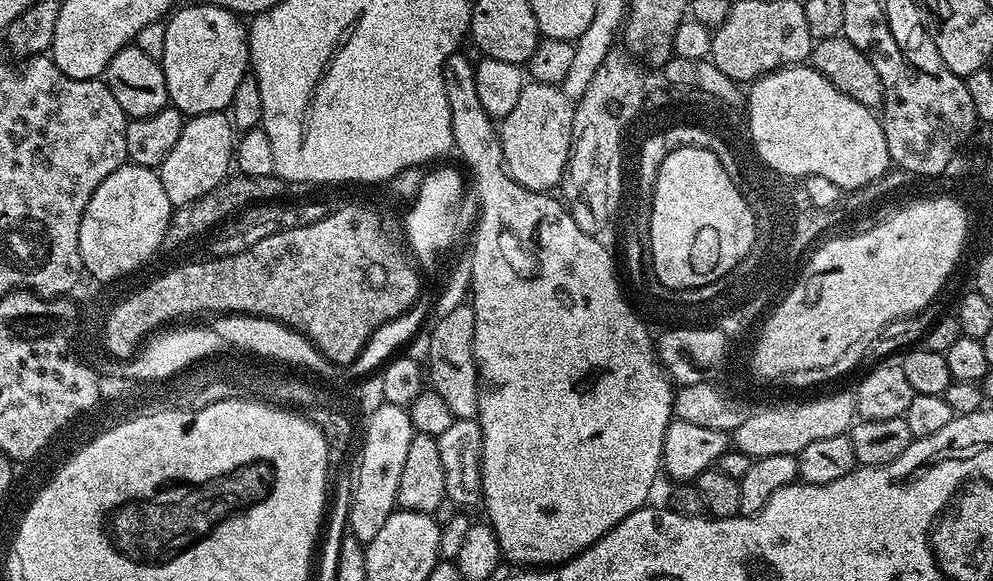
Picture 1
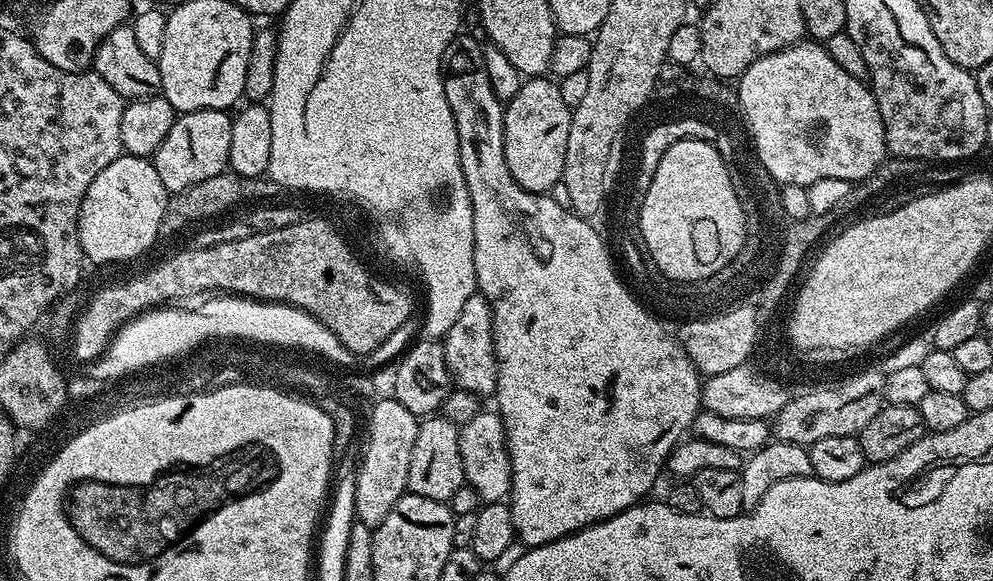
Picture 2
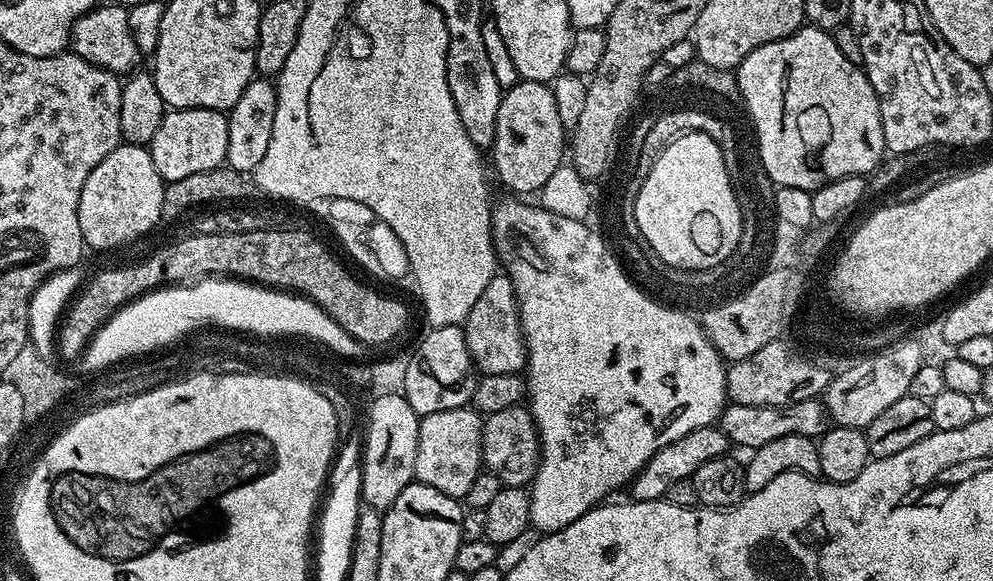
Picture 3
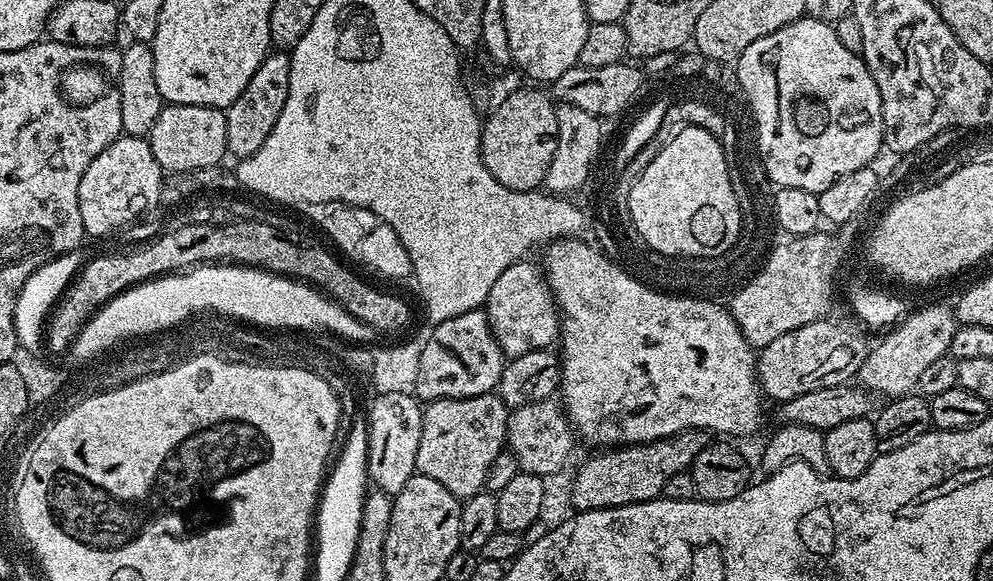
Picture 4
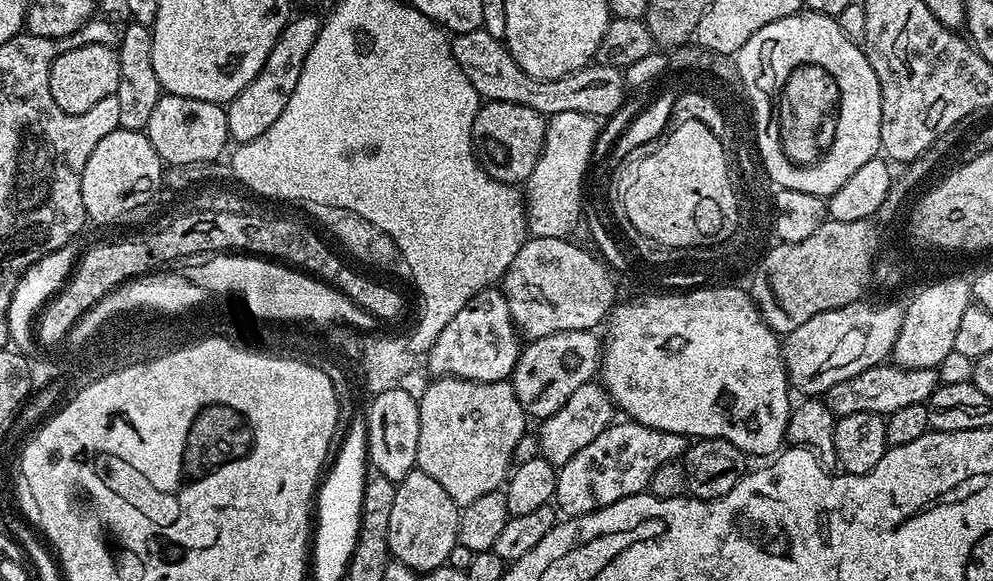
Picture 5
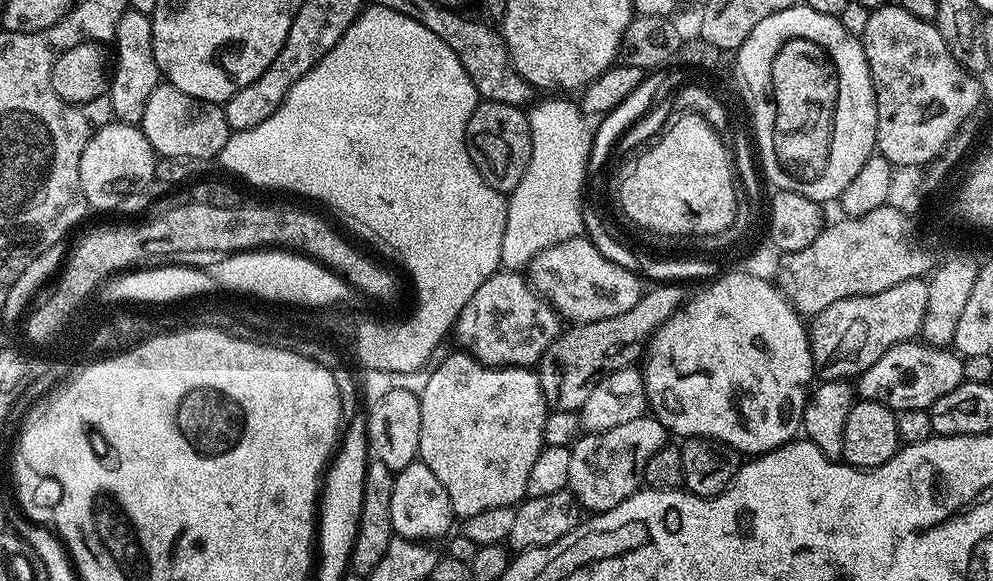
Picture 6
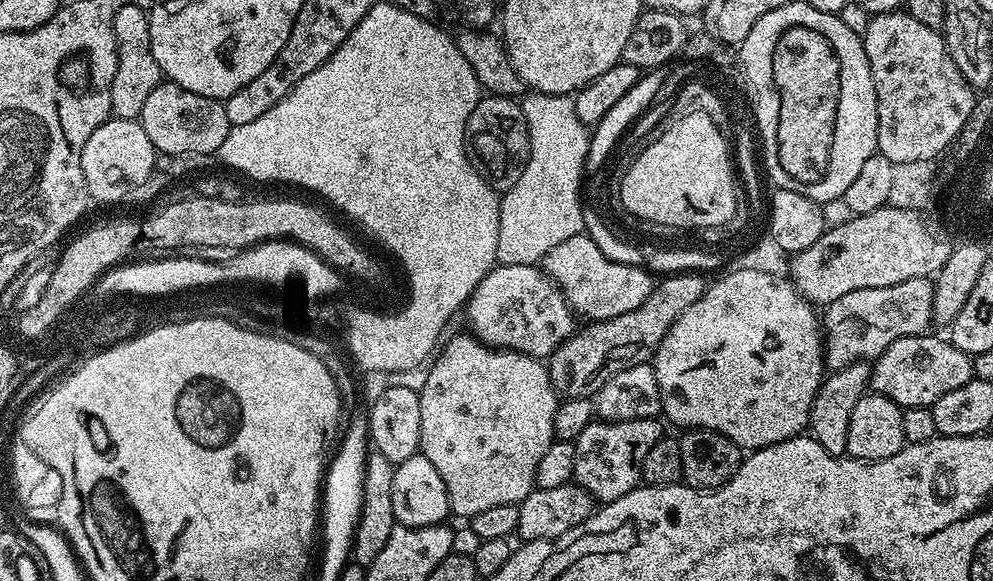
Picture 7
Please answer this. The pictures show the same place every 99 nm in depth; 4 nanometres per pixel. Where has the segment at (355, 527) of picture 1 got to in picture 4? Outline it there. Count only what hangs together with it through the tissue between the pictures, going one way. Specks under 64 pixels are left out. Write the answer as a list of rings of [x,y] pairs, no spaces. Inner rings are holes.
[[[406,392],[382,394],[376,396],[372,401],[374,401],[372,409],[366,412],[368,423],[368,478],[373,489],[395,498],[406,486],[406,482],[410,482],[410,478],[417,475],[416,455],[418,454],[418,442],[422,442],[424,408],[415,395]]]

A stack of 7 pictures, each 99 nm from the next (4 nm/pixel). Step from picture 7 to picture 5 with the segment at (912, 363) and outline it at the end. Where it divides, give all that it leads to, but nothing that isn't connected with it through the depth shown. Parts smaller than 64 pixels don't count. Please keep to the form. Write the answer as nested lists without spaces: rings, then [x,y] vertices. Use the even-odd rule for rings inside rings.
[[[885,362],[854,374],[854,378],[846,378],[846,382],[834,382],[822,399],[837,418],[846,414],[878,414],[886,418],[894,410],[902,410],[902,406],[927,404],[937,387],[937,369],[902,368]]]

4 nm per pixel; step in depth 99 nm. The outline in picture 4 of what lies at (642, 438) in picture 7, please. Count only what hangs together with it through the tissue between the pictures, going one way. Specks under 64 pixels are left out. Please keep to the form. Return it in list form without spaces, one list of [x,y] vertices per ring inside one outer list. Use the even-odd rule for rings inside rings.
[[[688,428],[648,444],[626,444],[597,451],[600,452],[597,456],[581,462],[572,480],[573,509],[587,512],[590,508],[617,508],[657,499],[663,493],[666,478],[689,471],[694,458],[706,450],[709,442],[710,436],[705,429]]]

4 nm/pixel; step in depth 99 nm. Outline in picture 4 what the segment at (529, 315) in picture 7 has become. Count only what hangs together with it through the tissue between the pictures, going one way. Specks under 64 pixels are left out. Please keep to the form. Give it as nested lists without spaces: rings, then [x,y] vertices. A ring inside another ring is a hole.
[[[477,310],[446,318],[446,322],[435,325],[433,336],[422,351],[414,395],[421,402],[489,395],[499,382],[505,363],[504,351],[492,337],[487,312]]]

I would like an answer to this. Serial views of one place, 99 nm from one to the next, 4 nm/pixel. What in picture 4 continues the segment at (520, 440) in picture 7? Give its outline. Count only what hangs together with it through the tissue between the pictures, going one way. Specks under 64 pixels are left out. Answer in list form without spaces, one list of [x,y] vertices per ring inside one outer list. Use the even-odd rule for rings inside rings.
[[[495,394],[431,401],[424,408],[422,418],[422,442],[418,442],[416,455],[417,473],[426,478],[434,478],[434,482],[446,486],[446,490],[450,490],[450,494],[454,494],[461,502],[485,491],[487,472],[494,466],[495,458],[506,448],[509,411],[510,409]]]

